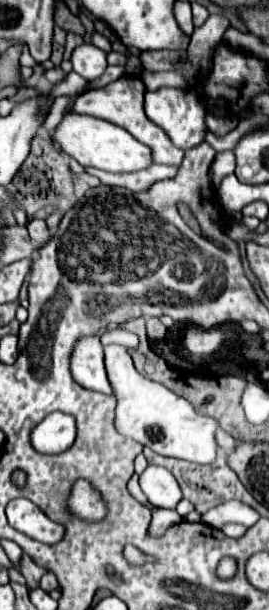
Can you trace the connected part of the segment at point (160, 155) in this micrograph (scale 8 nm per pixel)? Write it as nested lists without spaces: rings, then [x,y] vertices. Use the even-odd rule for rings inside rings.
[[[126,74],[126,76],[118,78],[116,82],[110,82],[104,88],[86,90],[84,94],[76,96],[72,108],[78,114],[90,114],[90,116],[96,116],[96,118],[104,118],[104,120],[108,120],[112,124],[118,124],[118,126],[126,128],[136,140],[144,142],[152,150],[152,162],[154,164],[166,162],[166,164],[180,166],[182,164],[182,158],[184,158],[184,150],[176,147],[176,144],[170,140],[170,136],[158,124],[154,124],[152,120],[148,120],[148,116],[144,114],[144,106],[142,106],[144,92],[146,92],[144,82],[138,76]]]

